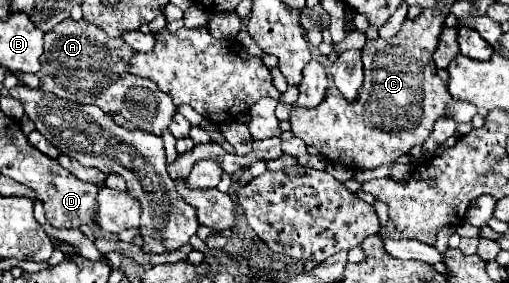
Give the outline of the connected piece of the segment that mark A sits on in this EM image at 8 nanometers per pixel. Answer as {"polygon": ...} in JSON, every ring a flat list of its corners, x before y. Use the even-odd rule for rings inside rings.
{"polygon":[[64,19,50,33,44,35,44,53,40,57,40,89,64,97,74,103,88,103,100,107,104,113,126,129,144,129,160,135,172,121,176,109,168,95,164,95,150,79,138,79,128,71,128,63,136,55,124,39,112,39,100,27,80,19]]}

